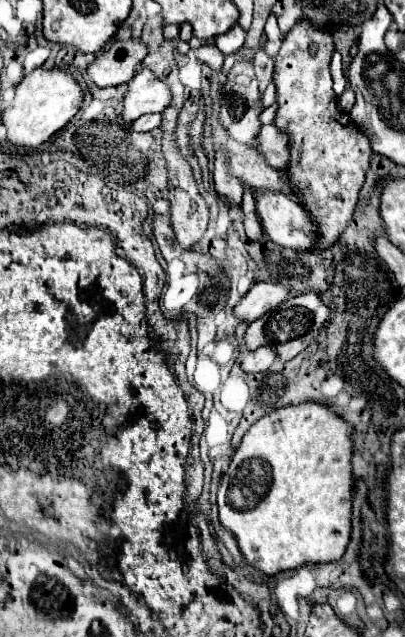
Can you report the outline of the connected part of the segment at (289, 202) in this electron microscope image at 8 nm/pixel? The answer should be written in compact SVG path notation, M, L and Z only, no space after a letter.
M271 190L257 192L257 214L265 234L281 246L293 250L311 250L317 244L319 230L309 212L291 196Z

